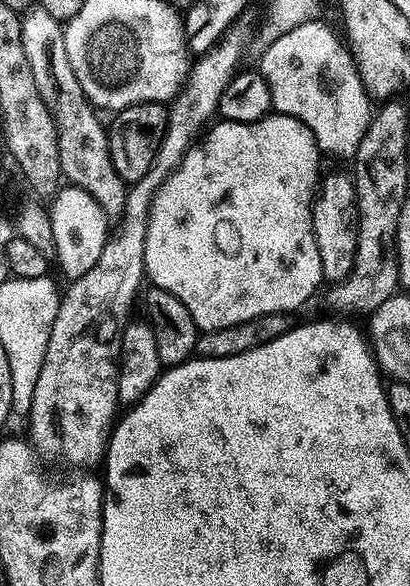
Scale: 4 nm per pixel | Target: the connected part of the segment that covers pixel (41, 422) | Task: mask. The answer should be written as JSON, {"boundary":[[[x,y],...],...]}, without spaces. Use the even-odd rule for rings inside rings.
{"boundary":[[[225,41],[206,51],[190,66],[189,78],[185,80],[184,87],[169,107],[165,136],[155,153],[155,161],[151,161],[151,169],[147,169],[147,173],[143,173],[139,182],[132,184],[127,190],[125,214],[119,220],[121,229],[117,236],[114,234],[107,239],[99,261],[95,262],[87,273],[72,280],[68,284],[69,288],[64,288],[59,313],[55,317],[55,325],[51,325],[51,337],[47,341],[47,357],[43,361],[43,369],[39,369],[39,381],[35,381],[35,397],[31,397],[31,409],[27,416],[30,435],[28,438],[38,456],[46,455],[49,459],[58,459],[59,462],[70,463],[73,467],[102,466],[105,451],[109,448],[109,436],[113,433],[115,420],[119,415],[117,369],[121,362],[121,334],[124,333],[125,326],[131,322],[129,310],[137,299],[141,279],[143,283],[146,278],[145,238],[149,206],[159,185],[163,185],[165,178],[181,164],[181,159],[193,146],[202,130],[201,123],[208,124],[217,115],[219,97],[239,69],[237,57],[240,53],[239,48],[232,47],[229,41]]]}

